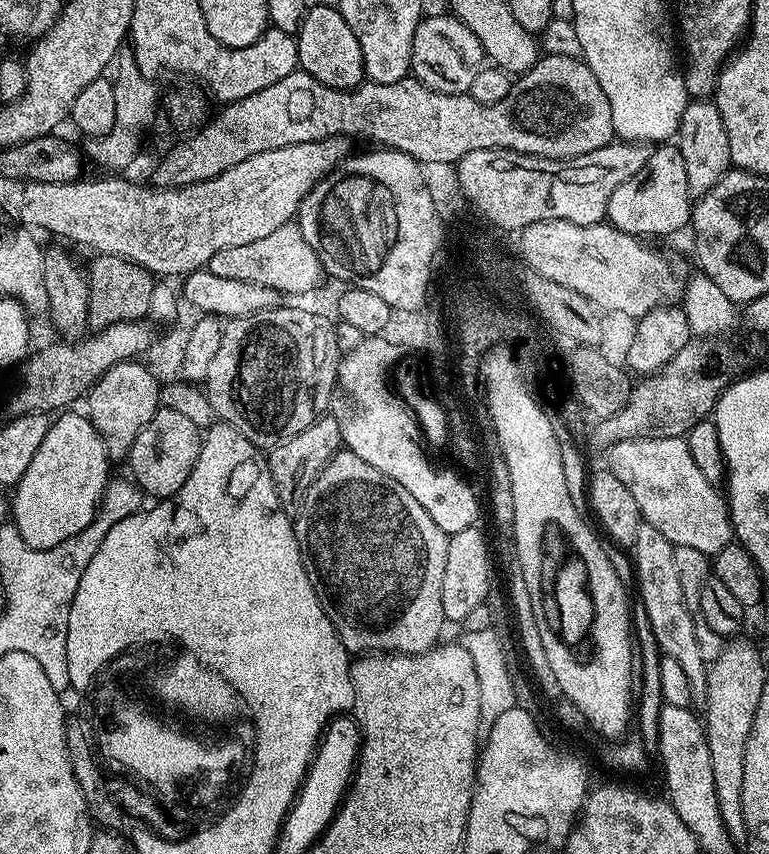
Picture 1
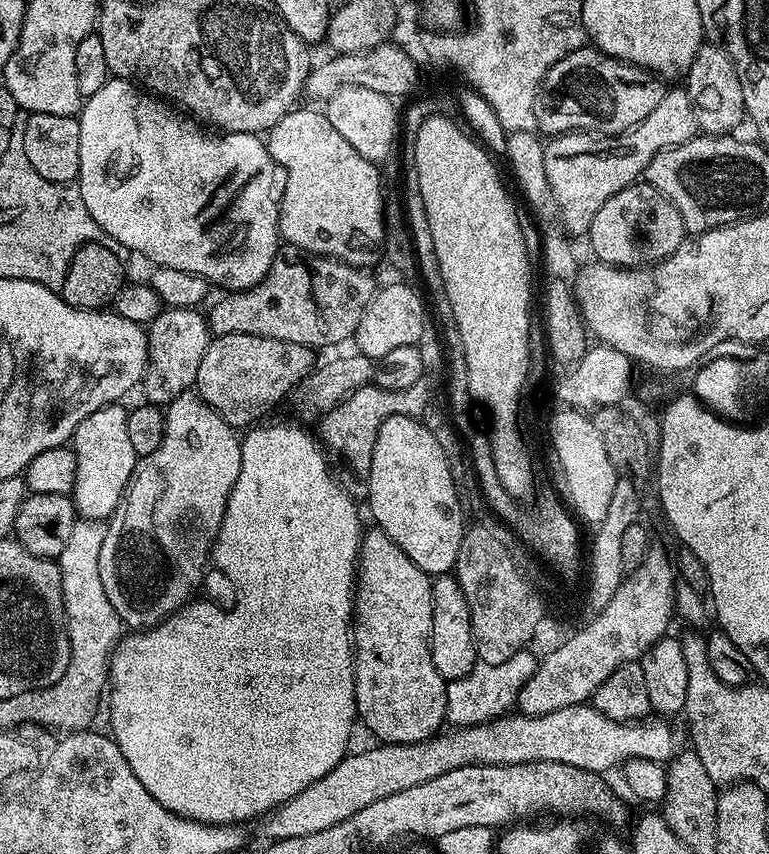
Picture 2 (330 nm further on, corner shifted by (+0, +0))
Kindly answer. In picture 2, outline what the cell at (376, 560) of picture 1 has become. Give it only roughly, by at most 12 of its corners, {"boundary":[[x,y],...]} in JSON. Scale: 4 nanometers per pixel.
{"boundary":[[385,534],[360,541],[359,719],[385,744],[445,727],[432,580]]}

